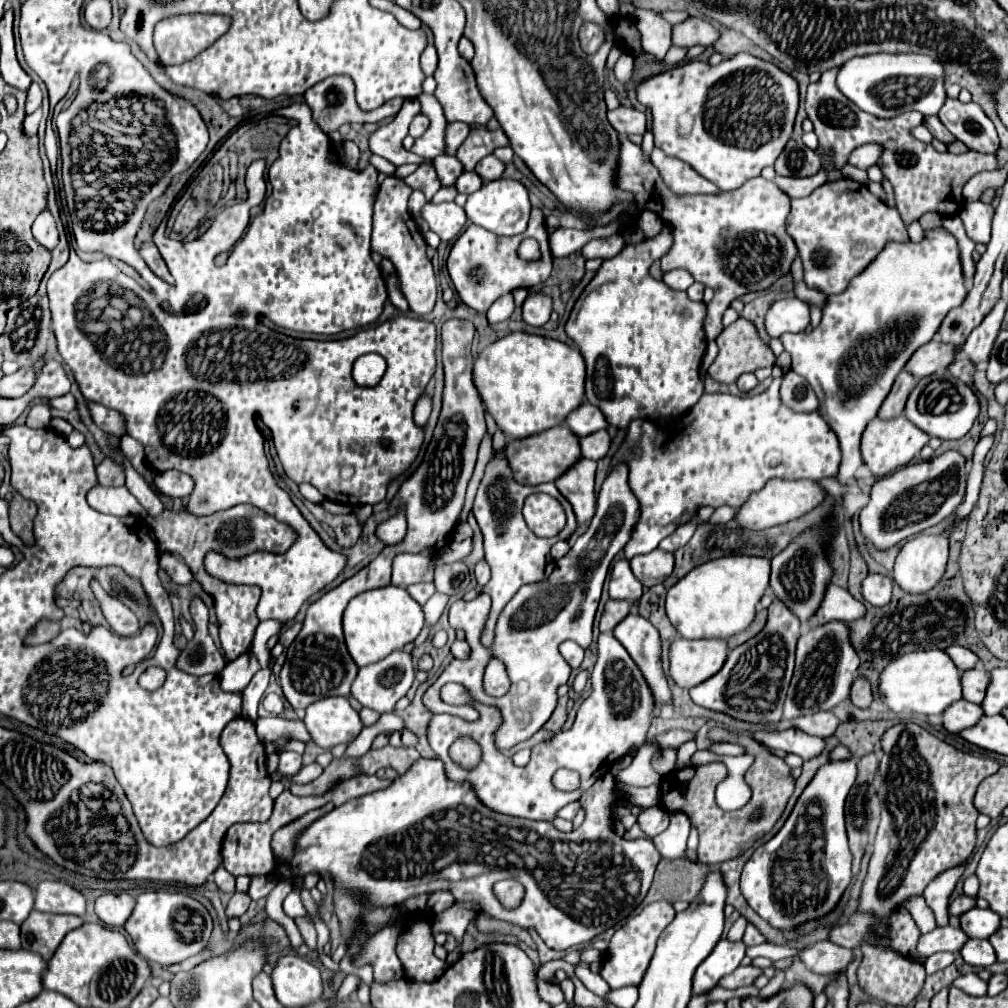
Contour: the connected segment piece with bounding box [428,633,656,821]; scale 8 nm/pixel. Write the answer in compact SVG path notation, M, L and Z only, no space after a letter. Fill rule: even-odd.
M602 633L598 637L598 661L592 671L592 693L580 705L574 725L570 731L560 731L552 735L548 741L532 747L532 757L526 767L516 767L510 757L502 755L496 749L494 735L502 723L500 709L492 705L476 705L476 701L468 701L468 693L464 693L462 685L448 683L442 687L444 701L460 701L460 705L472 705L478 709L482 721L466 721L456 715L434 715L428 727L428 741L432 751L444 761L446 775L458 783L470 783L472 791L484 803L484 807L504 813L510 817L524 817L534 821L552 821L556 813L582 797L586 789L590 789L600 775L608 773L608 769L632 749L638 749L646 741L646 733L650 729L652 719L656 717L656 701L652 701L652 691L644 681L638 665L632 661L628 651L620 645L620 641L612 633ZM468 735L474 741L480 741L482 761L476 769L464 771L449 756L450 746L460 737ZM558 769L572 769L580 775L580 787L574 791L560 791L554 787L552 777Z

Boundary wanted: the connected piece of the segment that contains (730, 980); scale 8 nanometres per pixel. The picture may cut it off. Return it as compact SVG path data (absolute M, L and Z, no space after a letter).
M740 965L736 971L732 971L732 973L728 973L726 977L722 977L718 985L724 987L724 989L748 987L748 985L752 985L752 981L754 981L758 975L762 975L762 969L756 969L756 967L742 967L742 965Z

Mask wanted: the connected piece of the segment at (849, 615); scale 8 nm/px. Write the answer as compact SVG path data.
M828 585L824 601L818 609L818 613L810 619L810 625L818 625L820 621L856 621L860 617L864 617L864 605L860 601L856 601L846 589L838 587L838 585Z

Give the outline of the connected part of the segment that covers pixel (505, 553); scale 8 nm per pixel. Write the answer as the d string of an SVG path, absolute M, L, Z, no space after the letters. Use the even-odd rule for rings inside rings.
M504 449L496 451L492 455L492 459L486 465L484 477L480 481L476 499L474 499L474 509L472 509L482 535L484 535L484 549L486 549L486 561L492 569L492 579L490 583L482 589L486 595L492 597L492 609L490 609L490 617L486 621L484 627L484 635L482 635L482 643L486 647L492 647L492 637L494 637L494 627L496 621L502 613L502 609L506 607L506 603L514 597L514 593L526 585L526 583L538 583L544 579L546 573L546 565L550 561L550 547L560 541L560 539L568 539L570 533L576 529L576 517L572 511L572 505L562 497L562 493L556 489L554 483L546 483L546 485L538 485L538 487L530 487L530 485L520 485L514 477L512 477L512 467L508 465L508 459L504 459ZM536 491L544 491L554 495L561 503L566 517L568 517L568 525L554 537L554 539L542 539L542 537L534 537L534 533L526 527L526 521L522 517L522 503L530 493Z

